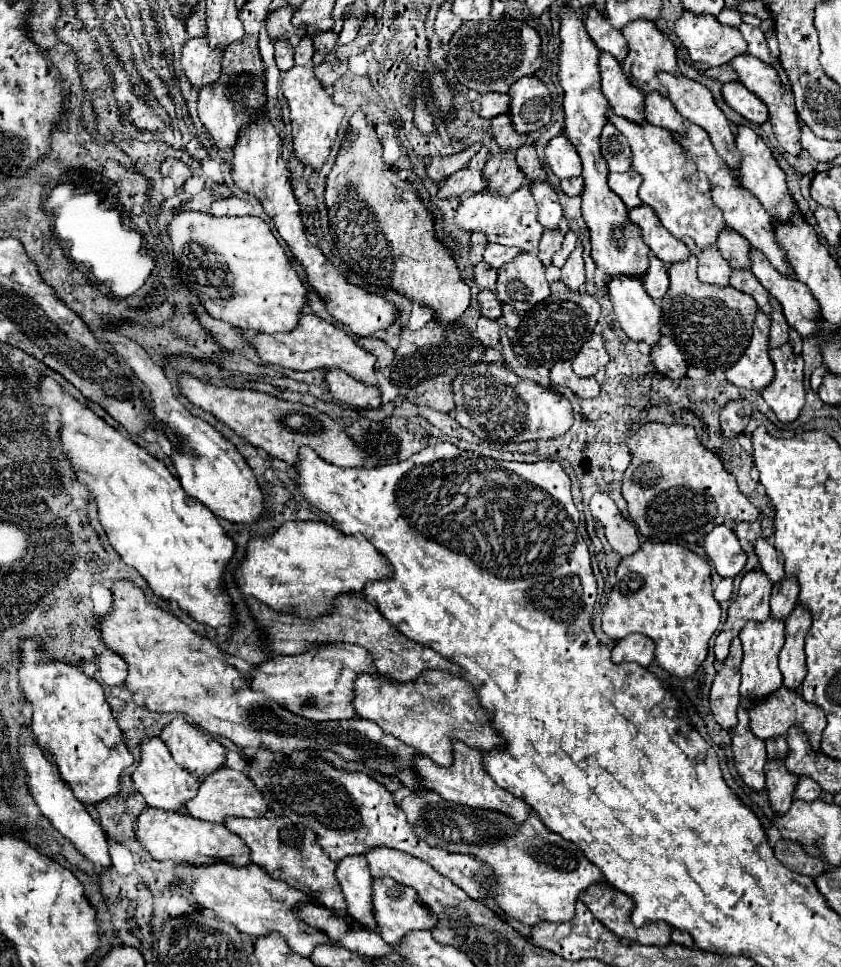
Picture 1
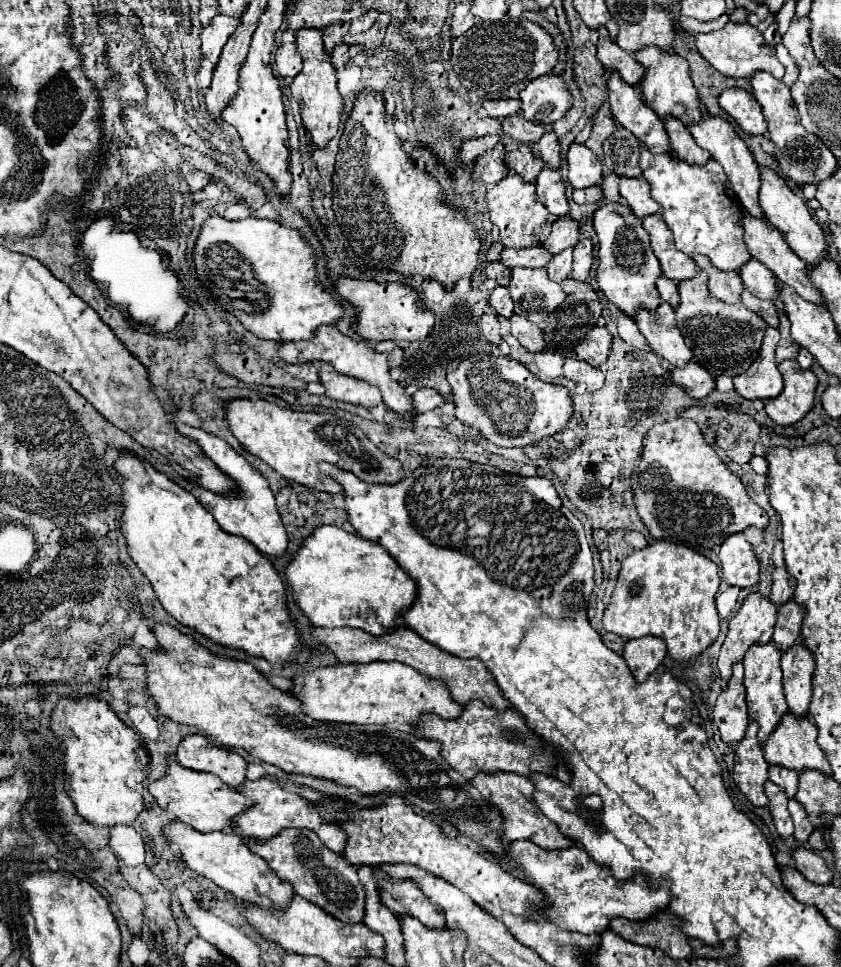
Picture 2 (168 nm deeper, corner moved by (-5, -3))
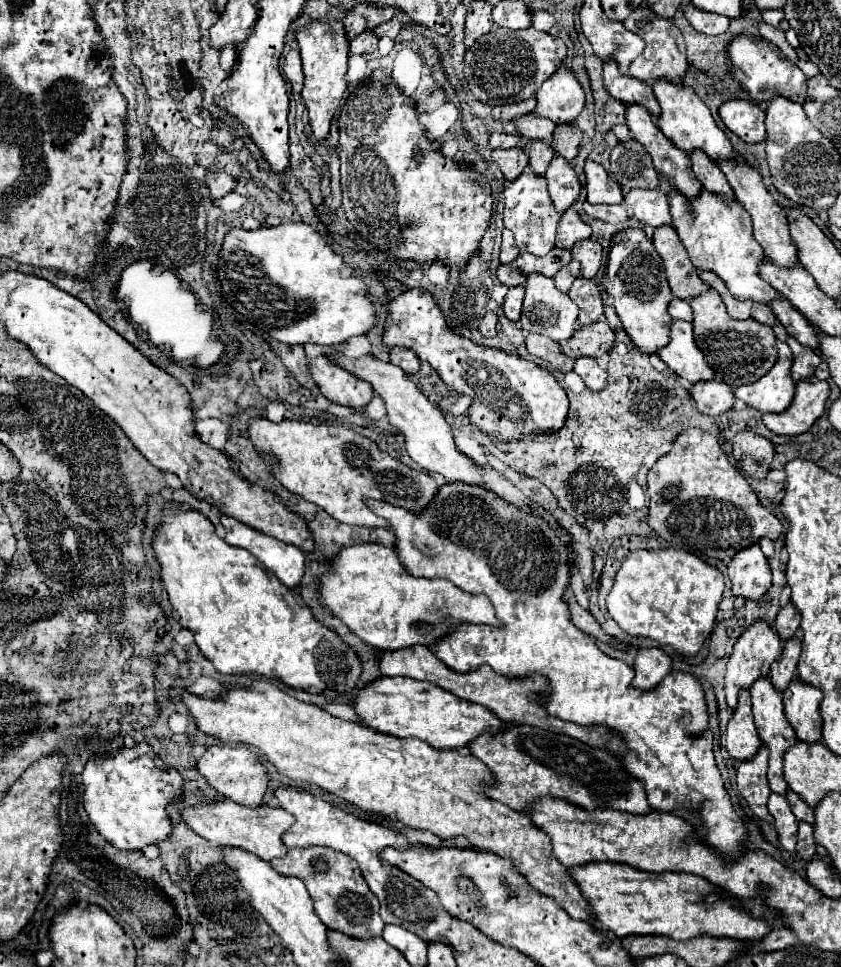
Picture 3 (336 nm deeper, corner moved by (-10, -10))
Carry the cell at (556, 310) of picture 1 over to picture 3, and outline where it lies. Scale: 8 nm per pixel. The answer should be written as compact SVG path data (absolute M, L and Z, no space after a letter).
M586 278L574 280L568 296L580 308L580 316L578 316L580 326L594 324L594 322L600 320L600 316L602 316L602 296L600 296L600 290L598 290L594 280L586 280Z

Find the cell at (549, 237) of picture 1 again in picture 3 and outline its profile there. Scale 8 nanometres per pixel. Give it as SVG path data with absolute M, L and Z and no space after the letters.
M568 208L560 222L558 222L558 234L556 234L556 246L558 248L572 248L574 242L590 238L590 226L580 218L580 214L574 208Z

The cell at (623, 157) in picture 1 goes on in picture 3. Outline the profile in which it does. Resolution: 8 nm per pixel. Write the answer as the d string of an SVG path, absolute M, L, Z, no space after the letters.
M636 140L618 144L610 156L612 176L624 190L632 188L656 188L660 184L658 172L652 166L650 154Z

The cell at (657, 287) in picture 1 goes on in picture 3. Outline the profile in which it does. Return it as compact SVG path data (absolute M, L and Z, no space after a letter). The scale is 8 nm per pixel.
M674 298L668 306L668 312L674 320L686 320L686 322L692 322L692 308L686 300L678 300Z

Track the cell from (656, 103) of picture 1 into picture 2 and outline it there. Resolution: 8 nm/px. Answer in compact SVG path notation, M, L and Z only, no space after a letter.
M665 117L663 119L663 125L665 125L665 131L669 135L669 141L671 141L671 149L677 153L677 157L685 159L685 161L693 161L697 165L703 165L705 159L711 157L709 151L701 149L691 133L687 131L687 127L677 119L677 117Z

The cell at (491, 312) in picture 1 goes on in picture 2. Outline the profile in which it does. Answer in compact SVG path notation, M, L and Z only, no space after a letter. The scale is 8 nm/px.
M495 287L491 297L489 297L489 305L501 317L511 317L513 315L513 301L509 297L507 287Z

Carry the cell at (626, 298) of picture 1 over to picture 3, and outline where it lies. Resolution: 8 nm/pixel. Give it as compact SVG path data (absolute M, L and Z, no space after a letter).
M684 320L672 322L670 344L666 348L658 350L658 356L680 378L686 378L692 384L714 378L714 370L708 366L708 362L704 360L704 354L696 346L692 324L686 324Z

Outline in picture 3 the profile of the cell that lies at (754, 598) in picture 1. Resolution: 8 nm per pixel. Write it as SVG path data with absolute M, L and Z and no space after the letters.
M758 620L738 638L738 642L734 644L734 652L728 658L728 668L726 668L726 700L732 710L736 710L740 690L748 690L754 684L754 680L766 678L770 674L770 664L780 654L782 654L782 640L778 640L778 634L762 620Z

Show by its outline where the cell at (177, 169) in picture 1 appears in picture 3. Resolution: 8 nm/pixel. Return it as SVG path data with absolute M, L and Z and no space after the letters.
M208 174L206 184L210 188L212 200L218 200L236 188L236 180L228 174Z

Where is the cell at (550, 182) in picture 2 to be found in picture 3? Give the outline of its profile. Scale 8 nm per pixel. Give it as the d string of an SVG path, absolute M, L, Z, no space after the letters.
M554 156L544 178L548 180L548 192L552 196L554 208L558 212L566 212L566 208L570 208L578 200L582 188L578 174L574 172L574 166L566 158Z

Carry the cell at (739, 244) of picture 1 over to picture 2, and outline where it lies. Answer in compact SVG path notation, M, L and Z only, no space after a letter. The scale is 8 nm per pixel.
M749 259L747 263L741 265L739 269L741 281L745 285L747 291L751 291L753 295L761 297L761 299L777 299L777 277L757 259Z

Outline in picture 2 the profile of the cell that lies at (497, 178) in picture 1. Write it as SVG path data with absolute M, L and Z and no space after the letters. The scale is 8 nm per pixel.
M519 145L517 149L509 151L505 155L505 163L509 167L509 173L519 175L523 181L535 181L543 169L543 161L539 157L533 157L529 145Z

